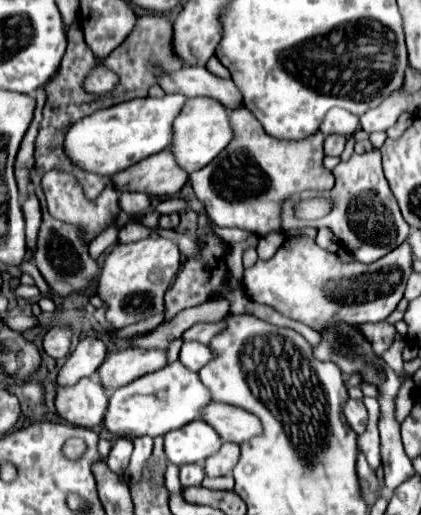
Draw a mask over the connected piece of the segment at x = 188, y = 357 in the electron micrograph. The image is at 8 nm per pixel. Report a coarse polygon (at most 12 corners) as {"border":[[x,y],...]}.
{"border":[[183,342],[179,360],[199,372],[215,358],[209,344]]}

